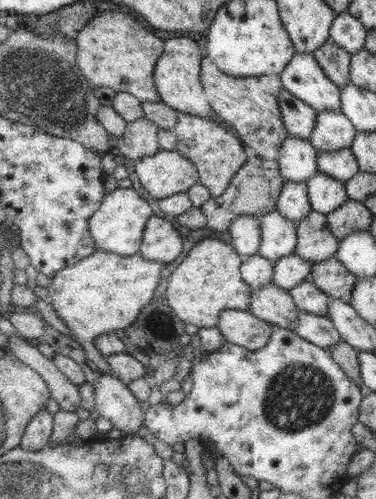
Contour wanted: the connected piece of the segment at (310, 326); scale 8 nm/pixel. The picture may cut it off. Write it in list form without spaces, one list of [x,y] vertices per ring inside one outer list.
[[[302,310],[298,312],[294,332],[302,339],[321,348],[329,348],[342,341],[340,333],[327,315],[319,316]]]

